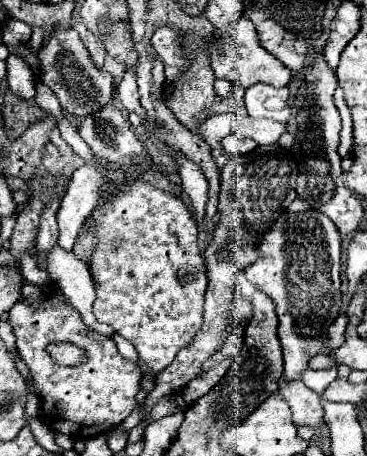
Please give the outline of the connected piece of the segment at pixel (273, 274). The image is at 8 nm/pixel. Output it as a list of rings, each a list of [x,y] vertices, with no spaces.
[[[295,200],[273,224],[265,230],[259,242],[257,260],[245,268],[245,278],[265,292],[279,316],[279,340],[285,360],[285,380],[299,380],[309,358],[319,354],[327,338],[327,330],[339,316],[341,308],[341,234],[337,226],[319,210],[313,210],[305,200]]]

